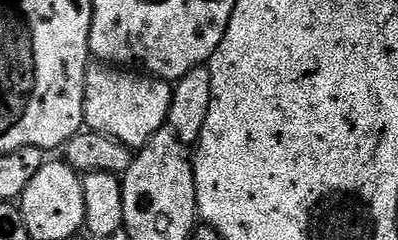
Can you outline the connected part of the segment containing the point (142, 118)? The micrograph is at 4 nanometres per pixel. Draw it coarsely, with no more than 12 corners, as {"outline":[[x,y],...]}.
{"outline":[[86,71],[85,128],[142,150],[169,122],[171,82]]}

